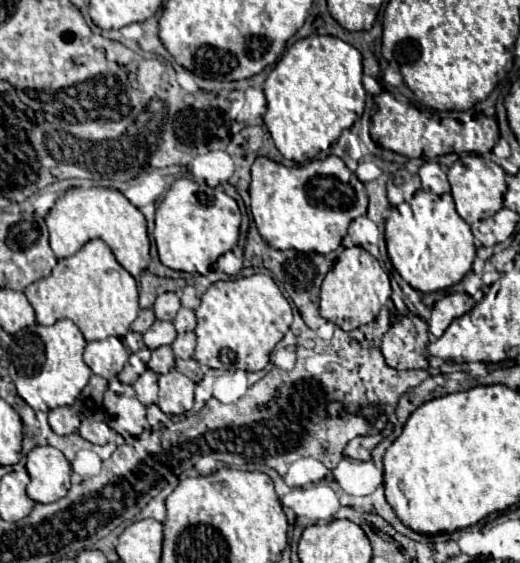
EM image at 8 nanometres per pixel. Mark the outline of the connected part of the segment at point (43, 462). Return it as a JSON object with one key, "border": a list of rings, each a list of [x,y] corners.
{"border":[[[36,446],[30,450],[26,470],[30,474],[28,496],[34,502],[56,502],[70,490],[70,462],[52,446]]]}

